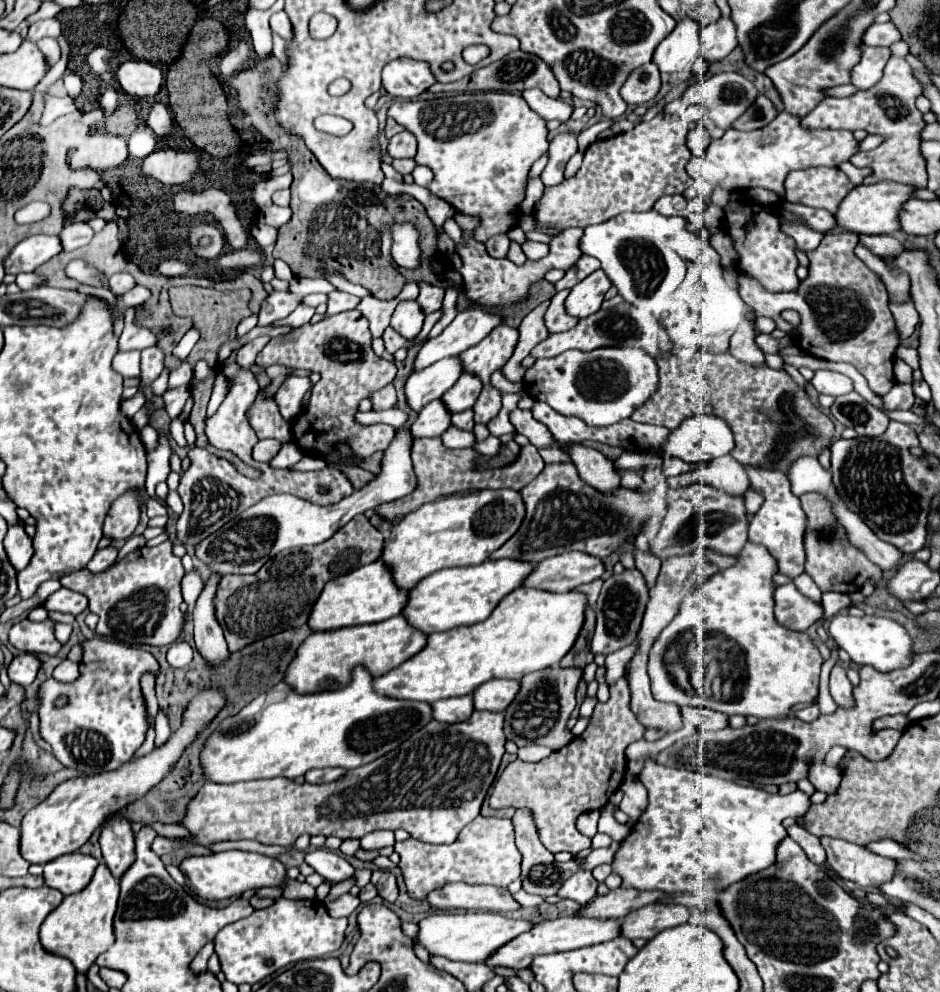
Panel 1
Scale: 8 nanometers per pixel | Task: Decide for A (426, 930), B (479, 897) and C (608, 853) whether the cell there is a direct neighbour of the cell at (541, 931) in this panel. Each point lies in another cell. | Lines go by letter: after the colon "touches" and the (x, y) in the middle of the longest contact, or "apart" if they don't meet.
A: touches (509, 941)
B: apart
C: apart

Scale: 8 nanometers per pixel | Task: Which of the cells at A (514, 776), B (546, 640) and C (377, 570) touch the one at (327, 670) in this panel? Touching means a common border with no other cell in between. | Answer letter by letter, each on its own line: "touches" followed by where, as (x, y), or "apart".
A: apart
B: touches (404, 660)
C: touches (358, 624)

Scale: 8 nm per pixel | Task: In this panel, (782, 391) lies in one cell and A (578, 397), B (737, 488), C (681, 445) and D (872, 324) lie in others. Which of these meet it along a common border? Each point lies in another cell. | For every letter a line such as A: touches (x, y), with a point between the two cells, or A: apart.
A: touches (653, 391)
B: touches (736, 460)
C: touches (715, 416)
D: apart

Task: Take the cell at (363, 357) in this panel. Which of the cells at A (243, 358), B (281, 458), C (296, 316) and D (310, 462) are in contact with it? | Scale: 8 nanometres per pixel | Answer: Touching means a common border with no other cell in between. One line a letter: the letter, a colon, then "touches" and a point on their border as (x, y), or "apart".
A: touches (261, 350)
B: touches (299, 447)
C: touches (301, 325)
D: touches (315, 454)

